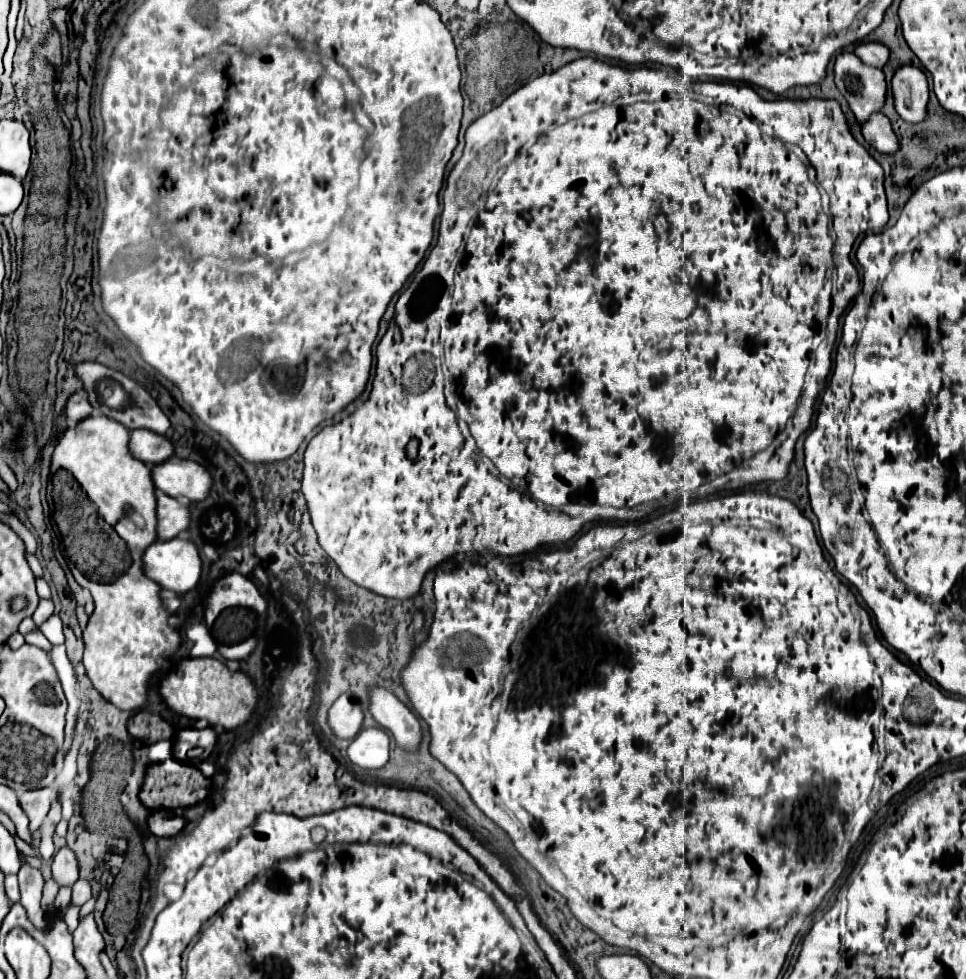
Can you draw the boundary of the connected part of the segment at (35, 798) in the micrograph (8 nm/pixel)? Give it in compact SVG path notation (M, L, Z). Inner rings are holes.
M44 787L44 789L32 789L20 795L20 807L24 809L24 813L30 819L30 831L36 831L44 817L50 811L50 803L52 803L52 789Z

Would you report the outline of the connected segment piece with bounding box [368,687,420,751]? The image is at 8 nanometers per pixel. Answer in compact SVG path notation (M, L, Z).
M370 687L368 689L368 711L378 721L380 727L388 729L396 743L406 749L414 751L420 743L420 723L414 713L394 697L384 687Z

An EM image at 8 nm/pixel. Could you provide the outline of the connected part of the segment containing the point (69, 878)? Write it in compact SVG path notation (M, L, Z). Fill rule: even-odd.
M62 847L54 855L52 879L60 887L72 887L78 881L78 861L76 861L76 855L68 847Z

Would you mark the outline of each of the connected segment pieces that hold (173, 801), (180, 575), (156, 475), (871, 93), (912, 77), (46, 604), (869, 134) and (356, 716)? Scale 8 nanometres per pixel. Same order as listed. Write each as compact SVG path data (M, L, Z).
M162 761L162 763L152 763L148 769L146 769L146 777L144 777L144 783L140 787L140 803L150 809L150 811L156 811L156 809L186 809L190 805L196 805L200 801L206 799L206 795L210 793L210 779L204 777L196 767L192 765L184 765L180 761Z
M176 537L152 543L142 555L142 571L162 589L186 593L198 585L202 561L192 541Z
M170 457L164 463L154 465L152 481L158 491L176 499L184 497L188 501L206 499L212 487L212 477L202 465L178 457Z
M842 51L836 55L834 83L860 123L874 111L882 111L886 97L884 73L862 63L854 53Z
M902 65L892 77L892 97L896 113L908 123L920 123L926 117L928 79L914 65Z
M40 599L40 601L38 601L38 607L36 607L34 615L32 615L32 619L34 619L34 621L42 621L44 617L48 619L50 613L54 613L54 605L52 605L52 601L50 601L50 599Z
M876 113L872 115L872 119L868 119L868 123L862 123L862 135L864 139L882 153L894 153L898 149L898 139L892 131L892 125L888 121L888 117L884 113Z
M352 693L340 695L328 709L328 725L332 735L338 739L354 739L362 727L362 721L364 715L360 701Z

